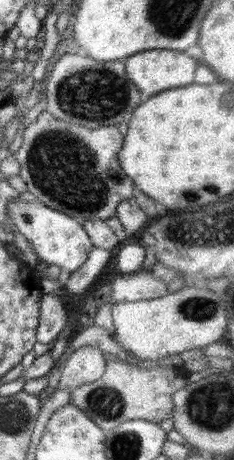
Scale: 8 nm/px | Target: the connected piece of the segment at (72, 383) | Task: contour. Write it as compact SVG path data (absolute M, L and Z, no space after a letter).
M91 345L82 346L70 354L62 367L57 389L76 389L96 382L105 374L106 367L106 355L100 348Z

